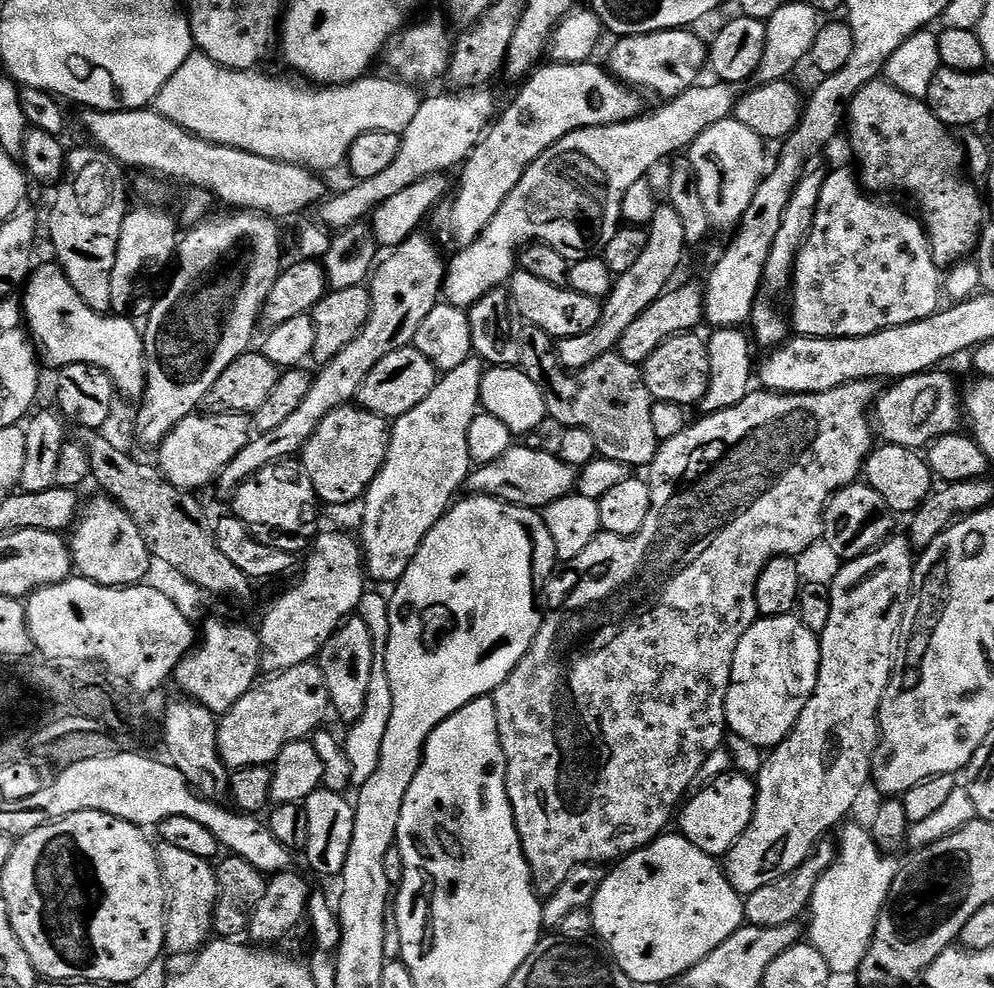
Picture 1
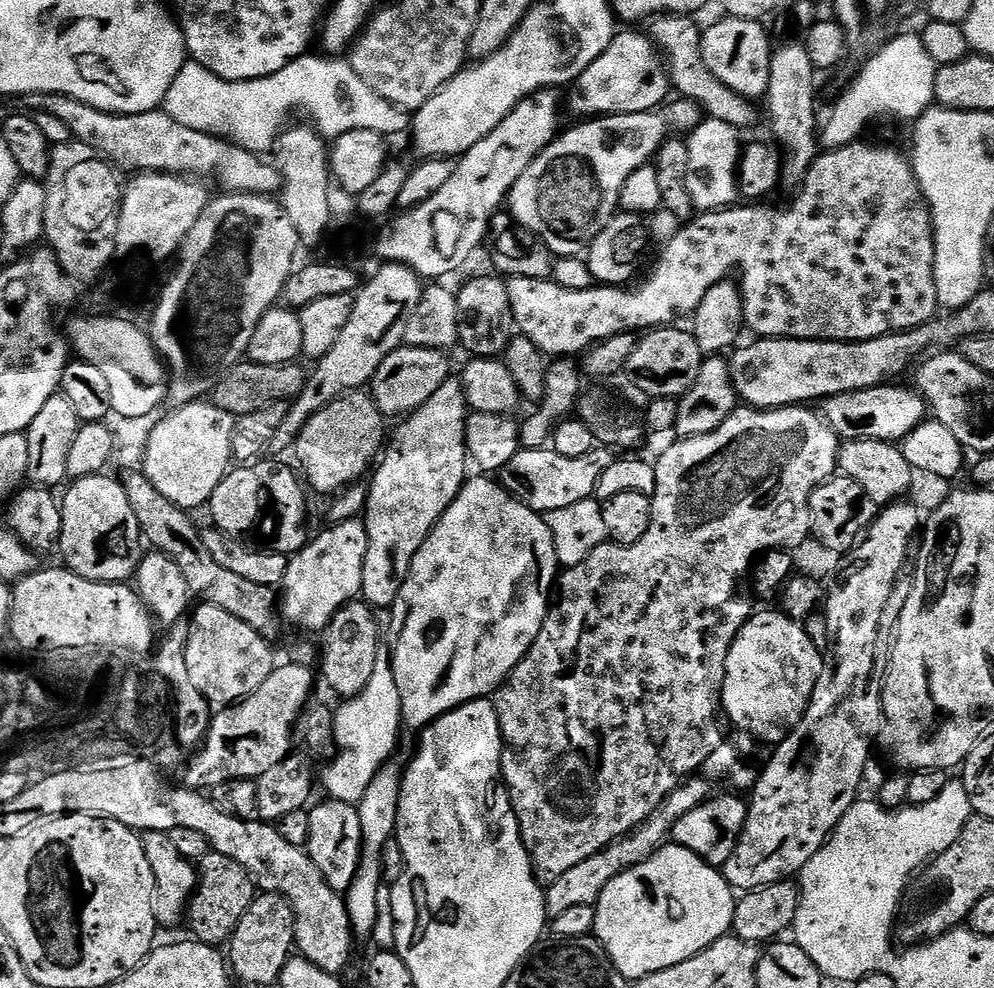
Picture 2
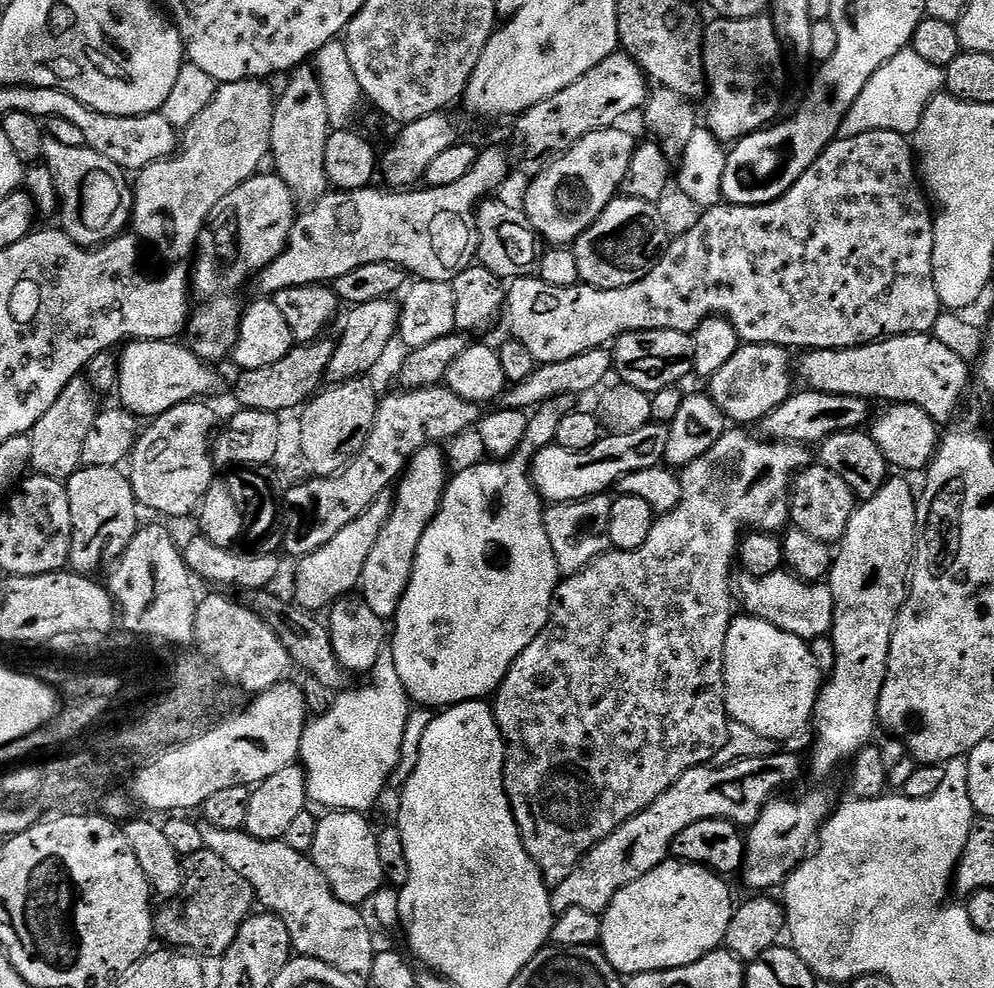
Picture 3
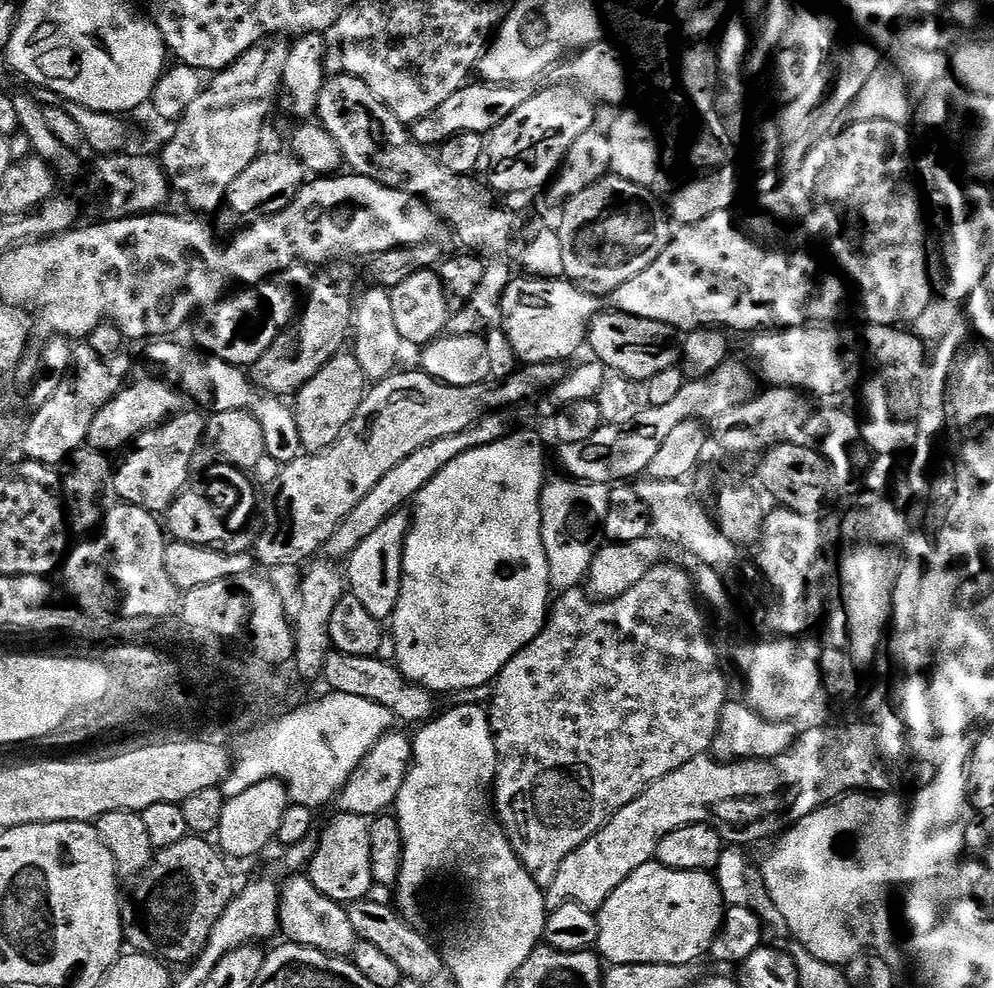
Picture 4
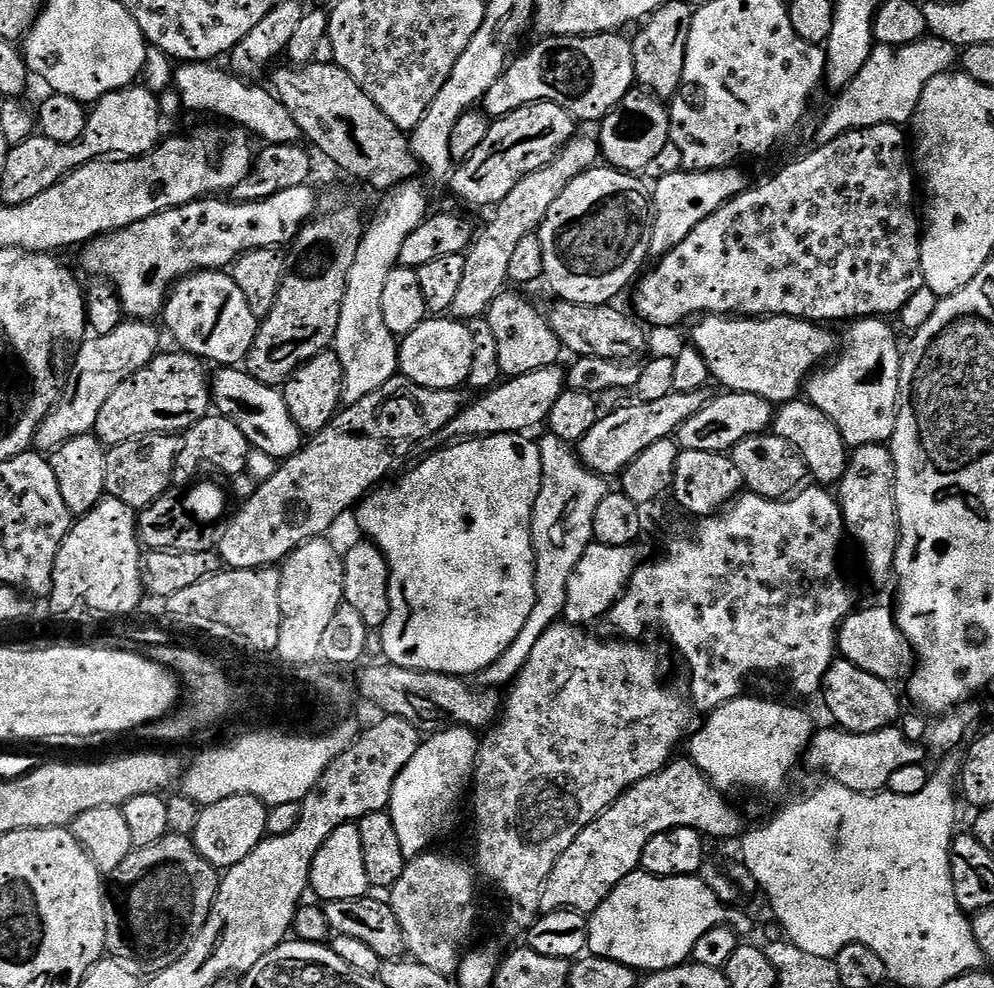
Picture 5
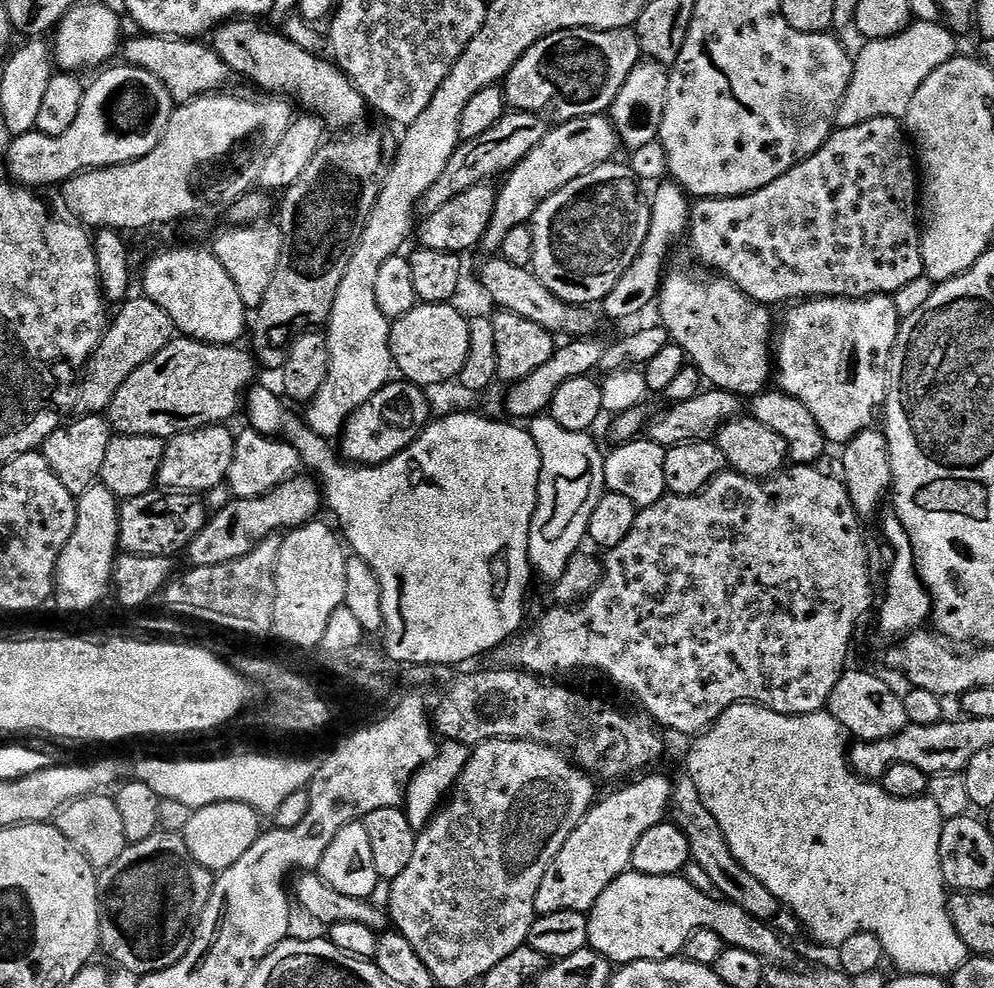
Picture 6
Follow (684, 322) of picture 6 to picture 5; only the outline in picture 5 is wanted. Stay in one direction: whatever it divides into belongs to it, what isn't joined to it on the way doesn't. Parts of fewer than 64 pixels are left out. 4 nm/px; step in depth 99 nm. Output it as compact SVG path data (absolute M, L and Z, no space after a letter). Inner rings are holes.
M707 315L692 326L691 347L697 348L702 358L706 358L711 379L717 380L721 389L758 394L773 406L797 399L806 381L832 352L832 336L824 329L827 327L793 316Z

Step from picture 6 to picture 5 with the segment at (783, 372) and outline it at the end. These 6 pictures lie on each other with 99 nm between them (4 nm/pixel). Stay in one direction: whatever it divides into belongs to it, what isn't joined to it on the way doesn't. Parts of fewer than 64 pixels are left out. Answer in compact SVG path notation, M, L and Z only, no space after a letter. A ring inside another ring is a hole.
M881 317L853 321L847 327L845 349L838 360L817 369L806 384L809 403L818 406L838 426L845 443L852 448L885 445L891 441L897 426L903 357L896 336L887 324Z

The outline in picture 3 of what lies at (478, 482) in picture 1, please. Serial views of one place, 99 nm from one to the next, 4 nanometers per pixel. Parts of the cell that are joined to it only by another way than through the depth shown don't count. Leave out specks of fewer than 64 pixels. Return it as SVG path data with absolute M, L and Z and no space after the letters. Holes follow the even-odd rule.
M651 422L631 431L615 436L601 435L599 440L586 450L571 452L565 448L549 446L541 451L535 465L536 479L545 497L556 502L581 500L587 496L603 496L611 493L621 480L659 469L660 456L668 444L668 424Z

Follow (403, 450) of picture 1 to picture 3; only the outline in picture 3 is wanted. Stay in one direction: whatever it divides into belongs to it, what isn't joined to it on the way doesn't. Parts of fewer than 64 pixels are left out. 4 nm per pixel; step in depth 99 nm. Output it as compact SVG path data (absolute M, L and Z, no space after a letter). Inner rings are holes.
M440 446L424 447L406 466L395 508L384 529L378 534L374 546L370 546L370 554L366 554L360 567L360 575L354 581L355 595L363 598L370 606L370 610L374 610L374 614L378 614L385 622L395 617L398 606L402 602L402 594L406 590L406 582L414 566L418 538L438 510L438 502L441 501L444 493L448 469L446 470L442 452Z

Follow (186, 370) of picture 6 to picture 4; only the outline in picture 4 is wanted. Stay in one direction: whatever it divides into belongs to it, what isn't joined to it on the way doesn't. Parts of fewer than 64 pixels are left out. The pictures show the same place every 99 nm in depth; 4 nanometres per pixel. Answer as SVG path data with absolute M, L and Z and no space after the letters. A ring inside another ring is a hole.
M140 380L137 384L129 383L121 388L105 408L98 410L94 422L90 422L87 447L105 454L113 454L112 452L116 451L119 453L127 449L142 433L159 428L165 420L185 411L184 393L171 383L160 380Z

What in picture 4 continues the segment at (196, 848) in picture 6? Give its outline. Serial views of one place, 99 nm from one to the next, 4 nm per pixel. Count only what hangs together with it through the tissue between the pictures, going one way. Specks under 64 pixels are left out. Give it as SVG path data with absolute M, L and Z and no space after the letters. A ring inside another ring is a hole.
M263 780L242 790L242 794L228 796L222 810L222 822L214 833L221 853L233 861L258 855L268 843L276 840L282 814L286 814L289 803L288 789L278 780Z

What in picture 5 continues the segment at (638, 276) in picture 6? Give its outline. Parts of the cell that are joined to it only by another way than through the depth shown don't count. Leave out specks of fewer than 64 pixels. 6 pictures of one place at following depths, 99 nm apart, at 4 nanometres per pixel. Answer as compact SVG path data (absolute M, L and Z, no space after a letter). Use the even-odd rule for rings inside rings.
M739 167L714 168L711 170L681 170L674 174L663 174L654 188L654 215L652 217L652 238L650 240L649 257L664 256L678 242L705 220L714 210L718 210L728 200L745 191L744 176Z

